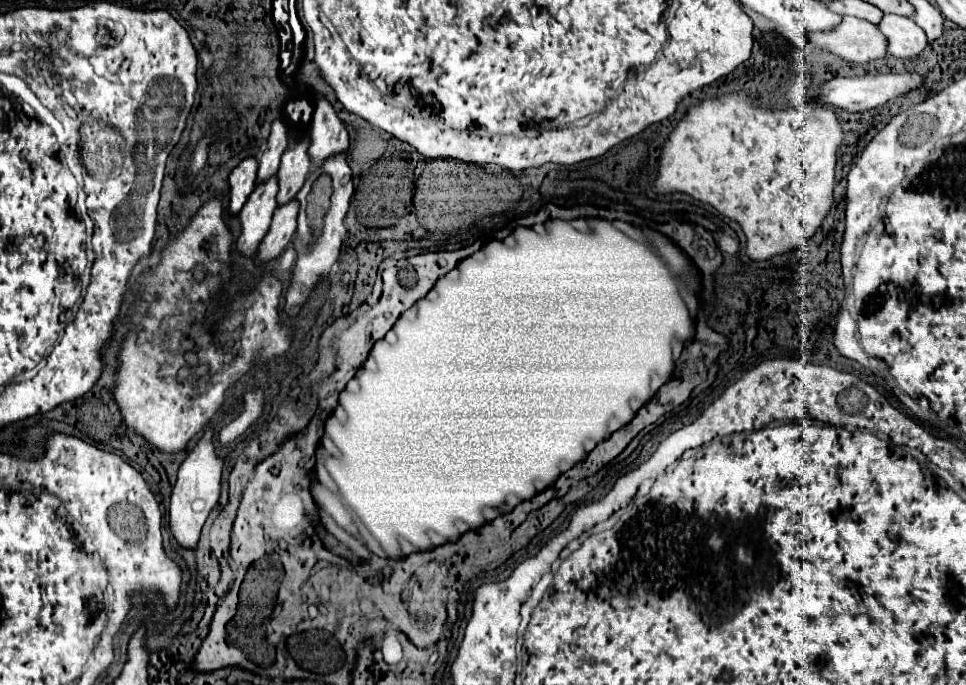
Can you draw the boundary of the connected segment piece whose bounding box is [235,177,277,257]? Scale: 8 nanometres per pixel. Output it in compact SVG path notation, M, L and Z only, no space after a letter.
M271 177L267 183L257 185L257 189L249 195L245 207L239 213L241 233L235 239L235 251L243 257L251 257L259 247L261 239L269 231L271 217L275 213L275 195L277 195L277 179Z

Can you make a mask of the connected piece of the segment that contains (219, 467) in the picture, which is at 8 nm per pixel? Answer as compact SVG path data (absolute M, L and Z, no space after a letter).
M207 429L203 437L197 441L195 449L185 457L185 461L179 467L177 483L171 493L171 505L169 505L169 527L175 537L175 541L183 549L197 549L201 527L205 525L211 509L217 505L221 495L221 473L223 473L223 457L217 455L213 445L213 429Z

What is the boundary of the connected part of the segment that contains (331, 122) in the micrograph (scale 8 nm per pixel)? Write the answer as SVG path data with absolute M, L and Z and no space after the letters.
M319 99L311 119L309 133L309 161L311 169L317 169L325 159L345 153L349 149L349 135L345 125L335 115L333 107Z

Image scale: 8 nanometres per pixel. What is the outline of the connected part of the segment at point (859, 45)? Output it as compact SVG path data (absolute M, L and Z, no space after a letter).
M843 17L843 23L827 33L809 33L813 45L827 49L853 63L869 63L887 55L887 39L879 27L857 17Z

